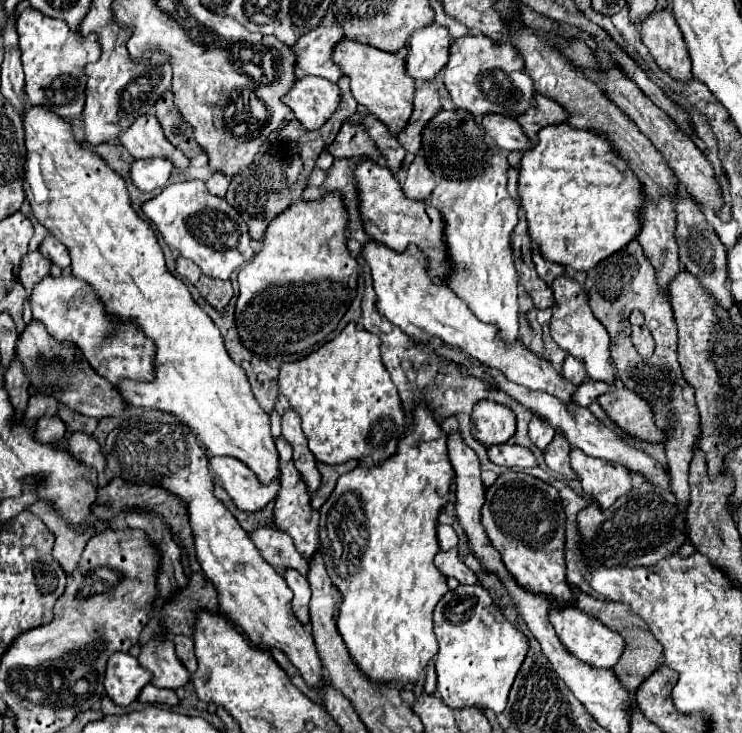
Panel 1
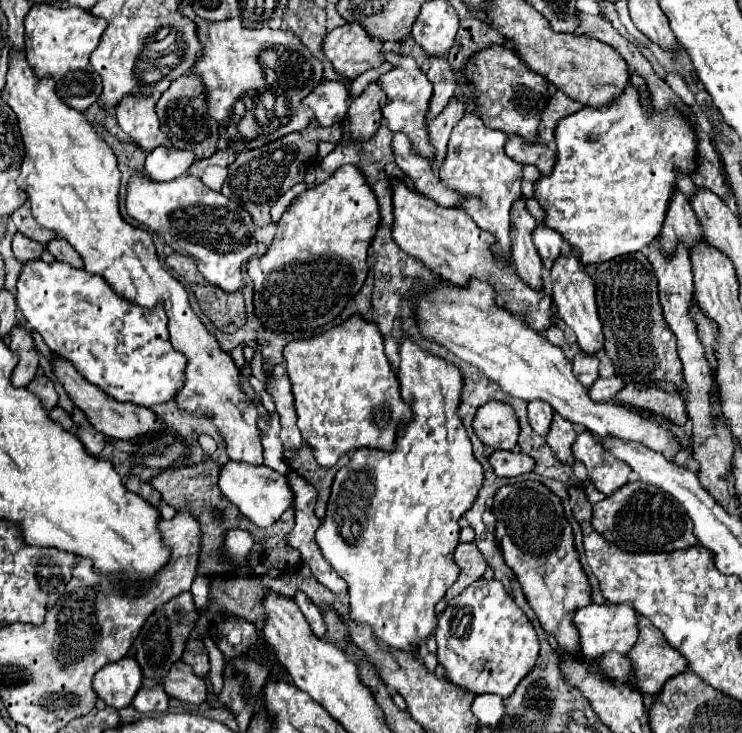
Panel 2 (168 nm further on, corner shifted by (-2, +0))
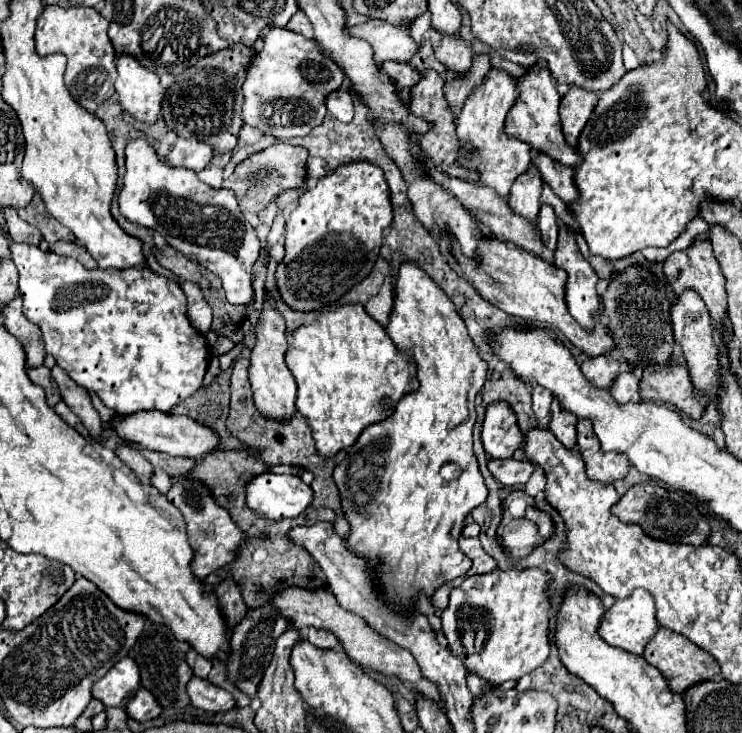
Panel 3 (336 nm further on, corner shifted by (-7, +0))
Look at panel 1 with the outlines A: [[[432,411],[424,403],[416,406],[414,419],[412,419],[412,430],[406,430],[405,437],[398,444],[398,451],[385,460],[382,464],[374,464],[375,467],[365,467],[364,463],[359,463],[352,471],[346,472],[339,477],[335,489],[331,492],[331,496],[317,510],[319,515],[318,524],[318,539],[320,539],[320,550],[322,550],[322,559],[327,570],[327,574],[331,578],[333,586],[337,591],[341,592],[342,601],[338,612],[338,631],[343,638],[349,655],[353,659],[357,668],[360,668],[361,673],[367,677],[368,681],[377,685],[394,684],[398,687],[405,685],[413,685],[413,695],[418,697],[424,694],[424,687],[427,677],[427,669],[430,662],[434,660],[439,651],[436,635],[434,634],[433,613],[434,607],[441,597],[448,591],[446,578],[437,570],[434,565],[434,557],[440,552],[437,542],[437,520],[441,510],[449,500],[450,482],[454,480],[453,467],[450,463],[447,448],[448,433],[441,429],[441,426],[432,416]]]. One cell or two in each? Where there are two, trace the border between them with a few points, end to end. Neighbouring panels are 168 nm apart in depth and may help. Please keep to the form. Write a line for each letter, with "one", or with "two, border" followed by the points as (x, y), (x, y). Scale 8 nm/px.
A: one

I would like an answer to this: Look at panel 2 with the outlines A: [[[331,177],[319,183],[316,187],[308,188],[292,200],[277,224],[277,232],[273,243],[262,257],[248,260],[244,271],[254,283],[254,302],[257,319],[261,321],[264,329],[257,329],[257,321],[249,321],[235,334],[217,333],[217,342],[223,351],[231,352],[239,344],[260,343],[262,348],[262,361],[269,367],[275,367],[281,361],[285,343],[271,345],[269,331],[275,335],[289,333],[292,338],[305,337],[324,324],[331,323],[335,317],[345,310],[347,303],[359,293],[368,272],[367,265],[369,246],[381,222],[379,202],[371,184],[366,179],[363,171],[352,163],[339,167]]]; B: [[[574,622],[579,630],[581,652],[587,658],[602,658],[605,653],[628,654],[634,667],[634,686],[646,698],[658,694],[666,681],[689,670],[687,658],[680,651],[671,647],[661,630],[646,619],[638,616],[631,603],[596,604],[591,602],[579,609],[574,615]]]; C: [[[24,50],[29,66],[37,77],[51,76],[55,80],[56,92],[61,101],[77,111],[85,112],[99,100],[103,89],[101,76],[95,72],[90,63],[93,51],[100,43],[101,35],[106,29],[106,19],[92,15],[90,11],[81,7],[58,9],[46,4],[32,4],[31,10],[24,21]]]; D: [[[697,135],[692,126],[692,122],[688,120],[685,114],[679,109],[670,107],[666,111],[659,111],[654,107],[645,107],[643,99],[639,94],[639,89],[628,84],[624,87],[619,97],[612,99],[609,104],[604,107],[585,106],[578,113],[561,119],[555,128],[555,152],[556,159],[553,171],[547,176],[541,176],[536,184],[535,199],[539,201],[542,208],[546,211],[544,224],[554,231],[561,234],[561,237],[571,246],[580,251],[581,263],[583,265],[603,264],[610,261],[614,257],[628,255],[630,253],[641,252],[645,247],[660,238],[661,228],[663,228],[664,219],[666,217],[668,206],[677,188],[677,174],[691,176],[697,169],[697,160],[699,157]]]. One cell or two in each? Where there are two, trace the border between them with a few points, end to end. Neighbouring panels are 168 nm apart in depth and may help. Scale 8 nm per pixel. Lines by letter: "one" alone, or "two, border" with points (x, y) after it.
A: one
B: two, border (638, 616), (638, 635), (628, 653)
C: one
D: one

